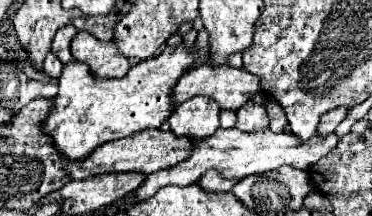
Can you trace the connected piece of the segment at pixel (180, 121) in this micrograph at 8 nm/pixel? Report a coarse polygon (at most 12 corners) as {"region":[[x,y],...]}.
{"region":[[190,98],[168,118],[176,136],[202,140],[220,126],[210,98]]}

